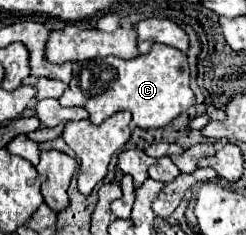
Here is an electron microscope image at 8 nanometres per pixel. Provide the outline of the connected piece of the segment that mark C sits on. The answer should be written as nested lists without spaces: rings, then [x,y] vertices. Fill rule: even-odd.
[[[153,43],[151,51],[133,59],[119,57],[95,57],[83,63],[73,63],[73,79],[69,91],[59,99],[63,107],[83,107],[89,111],[93,125],[101,125],[105,119],[119,111],[129,111],[133,123],[141,129],[157,129],[169,125],[175,117],[195,105],[195,93],[189,87],[187,55],[175,47]]]

